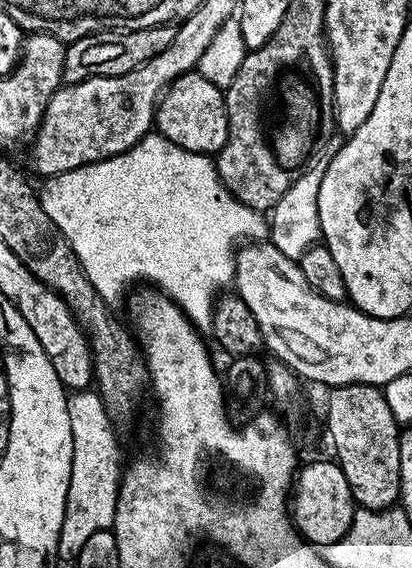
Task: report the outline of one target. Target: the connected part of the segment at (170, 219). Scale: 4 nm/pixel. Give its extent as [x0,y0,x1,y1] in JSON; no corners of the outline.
[38,133,250,332]

